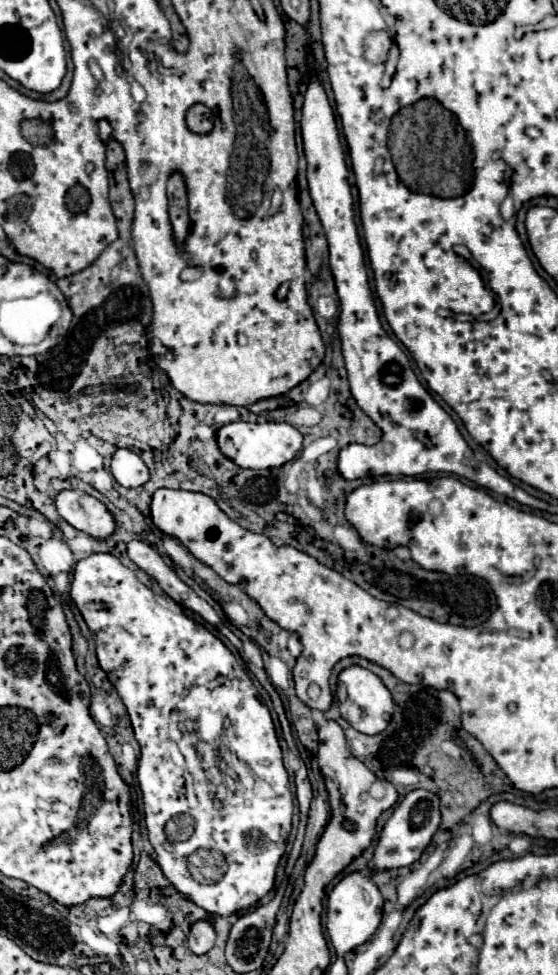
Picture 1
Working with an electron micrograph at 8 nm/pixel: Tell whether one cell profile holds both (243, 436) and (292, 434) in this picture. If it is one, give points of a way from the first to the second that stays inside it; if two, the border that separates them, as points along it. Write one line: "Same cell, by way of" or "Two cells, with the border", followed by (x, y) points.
Same cell, by way of (267, 439)

